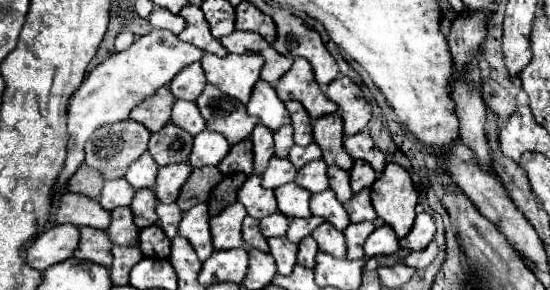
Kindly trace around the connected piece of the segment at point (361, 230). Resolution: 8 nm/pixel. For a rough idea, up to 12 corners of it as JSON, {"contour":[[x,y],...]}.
{"contour":[[371,221],[345,229],[347,259],[365,257],[363,243],[375,231]]}

